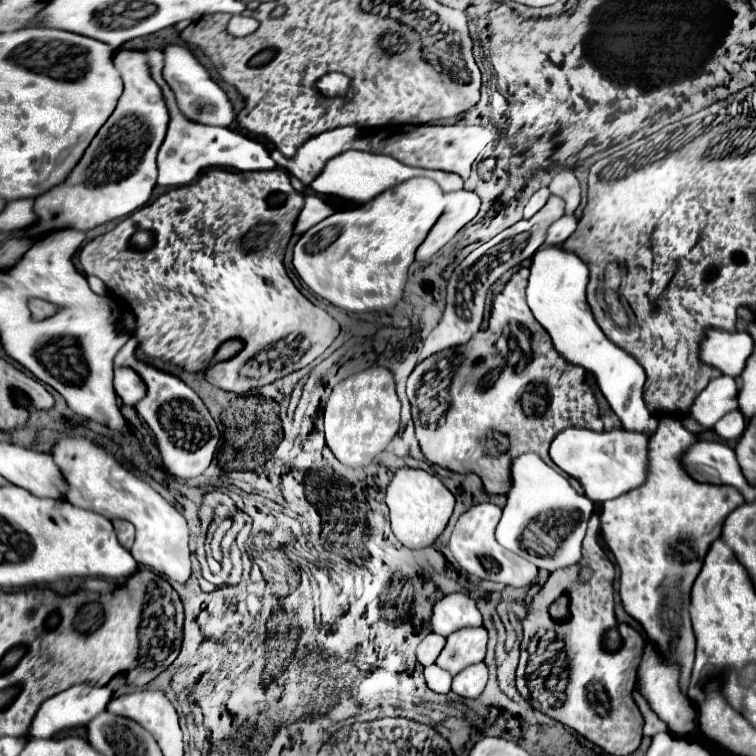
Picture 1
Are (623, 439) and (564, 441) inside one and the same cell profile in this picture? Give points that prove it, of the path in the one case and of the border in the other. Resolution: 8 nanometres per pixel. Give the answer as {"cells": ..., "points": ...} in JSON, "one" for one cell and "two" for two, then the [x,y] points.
{"cells":"one","points":[[593,439]]}

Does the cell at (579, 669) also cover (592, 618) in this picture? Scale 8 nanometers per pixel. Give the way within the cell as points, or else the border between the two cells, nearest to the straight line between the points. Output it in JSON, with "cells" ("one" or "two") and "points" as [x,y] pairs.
{"cells":"one","points":[[588,644]]}

